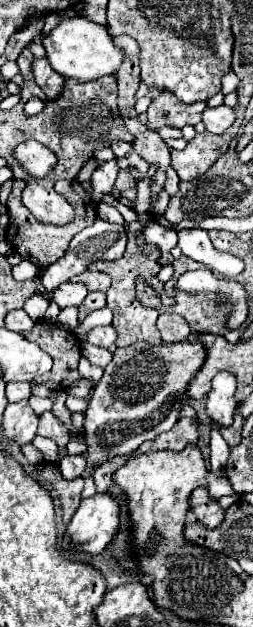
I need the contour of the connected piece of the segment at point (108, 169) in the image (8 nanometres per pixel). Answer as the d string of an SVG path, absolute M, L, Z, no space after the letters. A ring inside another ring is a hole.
M111 159L111 161L99 165L99 167L93 171L91 183L93 183L93 193L97 195L99 201L101 201L103 195L111 195L111 189L113 189L113 183L115 183L115 179L117 179L117 173L119 173L117 159Z

